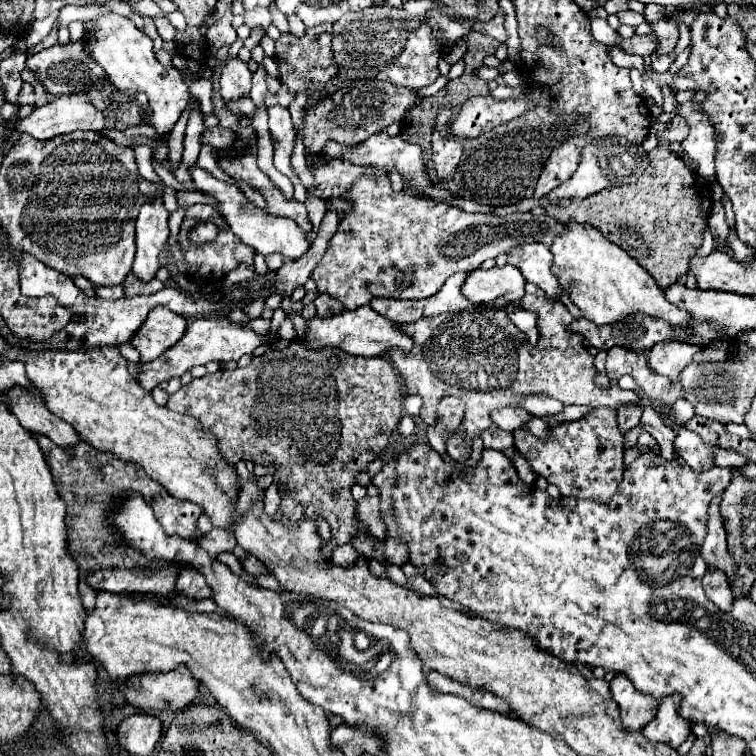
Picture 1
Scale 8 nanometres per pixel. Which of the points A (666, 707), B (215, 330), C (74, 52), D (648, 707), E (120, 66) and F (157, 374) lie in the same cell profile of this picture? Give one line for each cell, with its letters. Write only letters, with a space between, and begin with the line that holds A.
A
B F
C
D
E

